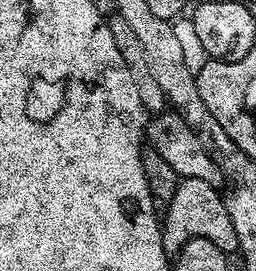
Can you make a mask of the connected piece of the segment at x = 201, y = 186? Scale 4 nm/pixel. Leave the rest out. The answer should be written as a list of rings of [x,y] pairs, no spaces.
[[[182,177],[175,187],[175,196],[172,197],[167,211],[161,221],[161,238],[165,252],[176,255],[191,239],[211,239],[215,247],[219,247],[227,254],[238,252],[235,223],[231,223],[231,215],[227,215],[224,196],[213,190],[214,186],[198,177]]]

